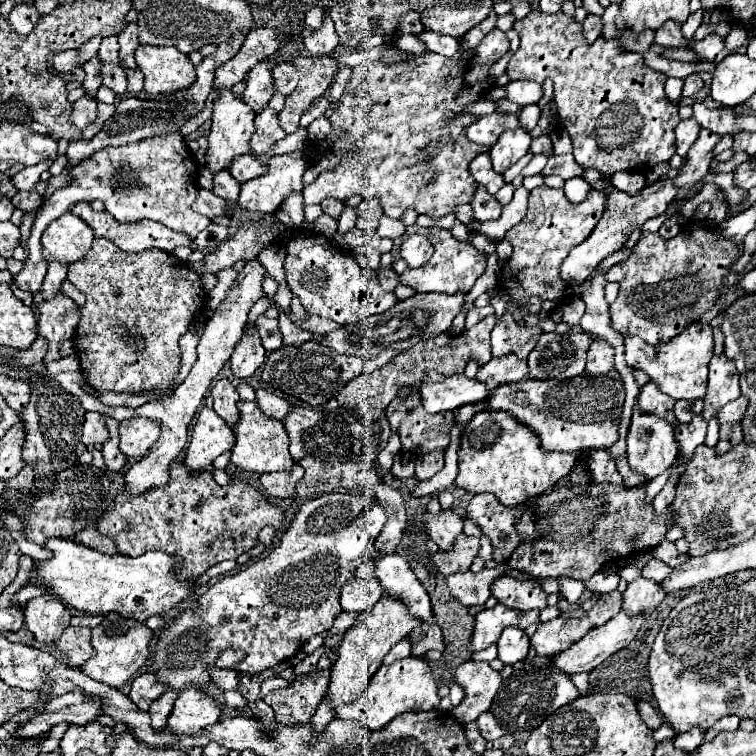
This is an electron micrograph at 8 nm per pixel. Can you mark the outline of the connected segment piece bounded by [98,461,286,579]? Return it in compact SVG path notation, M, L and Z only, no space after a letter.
M174 461L170 465L170 483L164 489L150 489L140 497L130 495L128 491L118 493L114 505L104 513L98 521L98 531L110 537L122 555L142 555L146 551L164 551L168 555L176 555L184 559L184 569L180 571L182 577L200 577L208 567L224 561L236 559L242 553L248 553L252 547L258 545L258 533L264 527L282 527L284 523L284 509L270 501L260 489L232 479L228 485L218 485L212 479L210 471L188 471L182 461Z

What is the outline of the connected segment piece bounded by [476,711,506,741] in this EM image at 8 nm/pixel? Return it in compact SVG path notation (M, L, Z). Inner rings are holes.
M486 711L484 715L480 715L480 717L476 719L476 723L480 725L480 731L482 731L482 735L484 735L488 741L506 735L506 729L496 721L496 717L494 717L490 711Z

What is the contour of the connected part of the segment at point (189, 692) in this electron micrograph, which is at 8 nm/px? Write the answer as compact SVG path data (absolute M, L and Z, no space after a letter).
M188 685L188 689L184 689L178 695L166 727L176 733L192 735L204 729L206 725L216 723L218 717L220 717L218 701L206 691L200 691L194 685Z

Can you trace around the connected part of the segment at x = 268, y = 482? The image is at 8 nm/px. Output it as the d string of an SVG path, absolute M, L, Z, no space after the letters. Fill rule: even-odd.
M294 463L292 471L288 475L260 475L260 483L262 483L262 489L268 497L286 499L286 497L296 495L294 487L300 477L304 477L304 469L298 463Z

